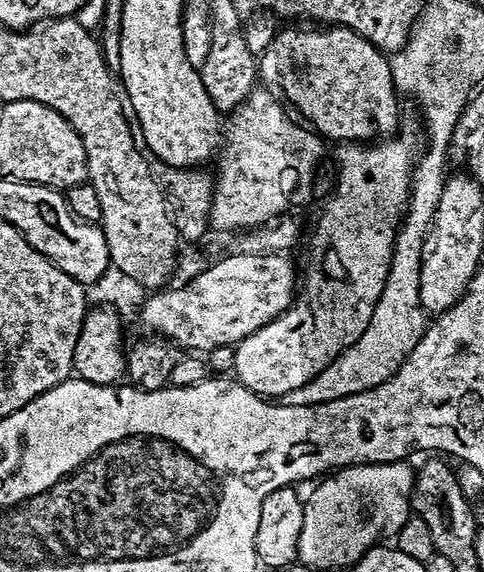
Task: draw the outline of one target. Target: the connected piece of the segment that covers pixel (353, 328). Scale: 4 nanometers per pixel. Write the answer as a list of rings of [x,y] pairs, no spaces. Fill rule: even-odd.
[[[404,124],[397,135],[374,143],[343,143],[336,149],[339,149],[335,153],[335,161],[339,164],[339,182],[335,185],[335,194],[328,199],[327,206],[315,221],[315,230],[311,233],[315,242],[307,249],[307,262],[303,269],[301,265],[301,288],[291,308],[235,346],[233,376],[260,397],[283,399],[295,393],[297,387],[309,383],[311,378],[325,371],[325,367],[339,357],[345,346],[357,343],[365,327],[369,327],[369,319],[373,319],[373,307],[389,275],[395,230],[399,228],[407,208],[407,197],[411,194],[411,172],[417,160],[415,129]]]

